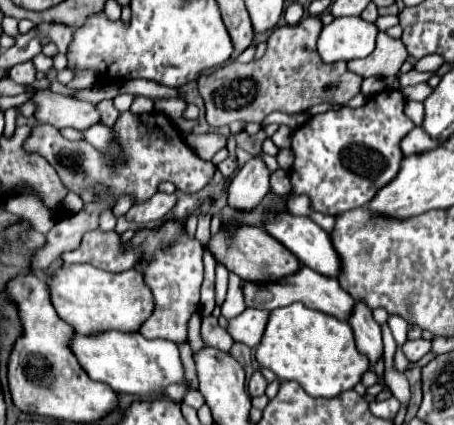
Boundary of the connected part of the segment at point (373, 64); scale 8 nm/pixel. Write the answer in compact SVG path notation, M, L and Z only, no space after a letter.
M385 32L377 36L377 46L371 56L347 62L347 68L361 78L369 76L397 76L401 64L407 60L407 50L401 40L389 38Z

